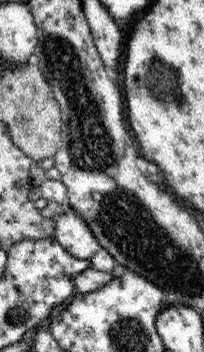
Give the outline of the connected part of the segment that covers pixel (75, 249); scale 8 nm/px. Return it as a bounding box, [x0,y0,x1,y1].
[52,204,101,259]

